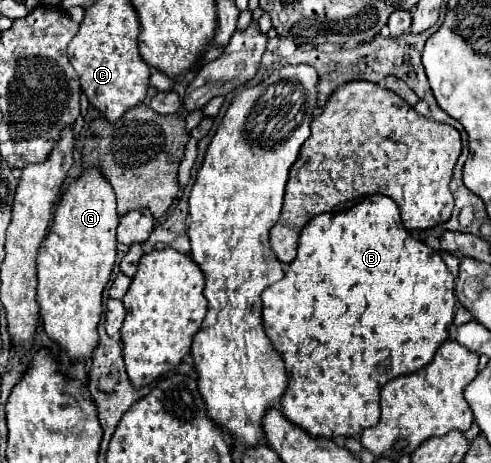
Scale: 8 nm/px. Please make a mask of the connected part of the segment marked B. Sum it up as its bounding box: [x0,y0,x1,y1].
[263,195,455,439]

